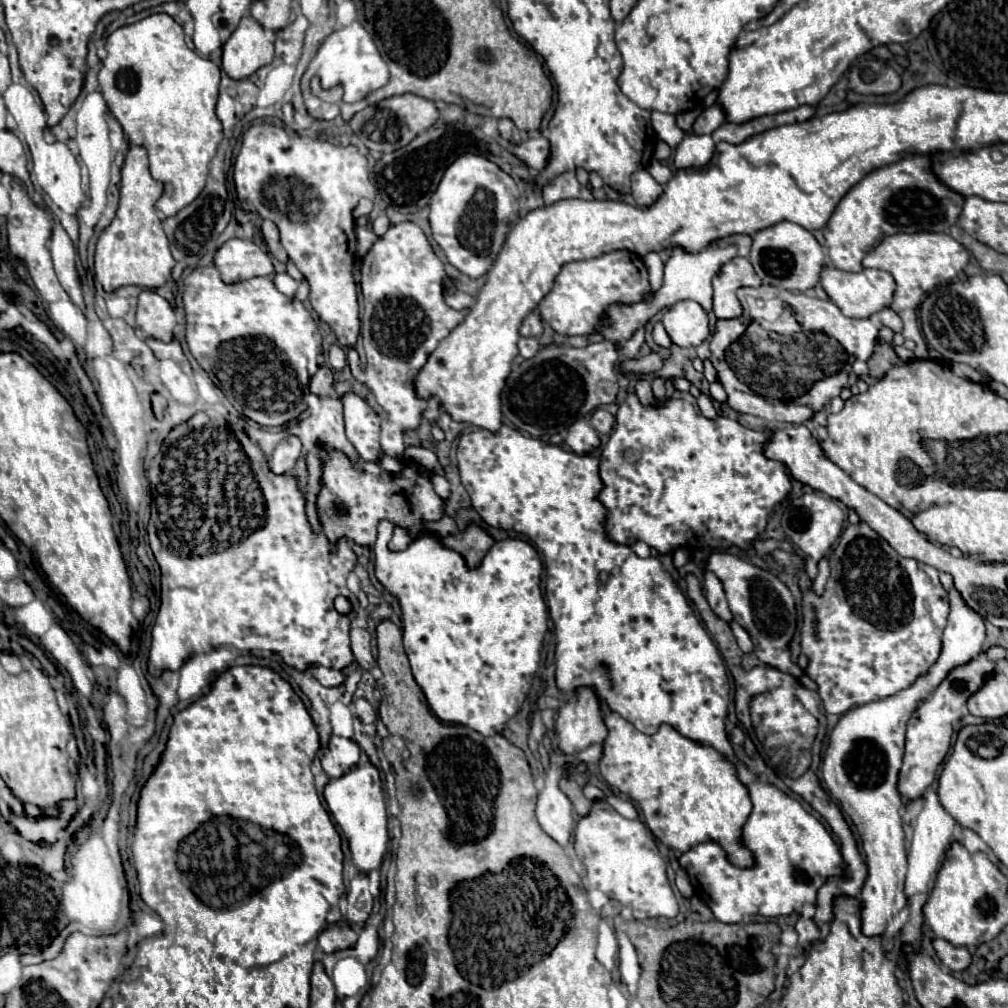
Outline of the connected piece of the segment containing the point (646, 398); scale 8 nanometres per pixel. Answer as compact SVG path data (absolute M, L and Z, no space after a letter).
M638 379L636 381L636 395L642 403L654 403L654 395L652 395L652 387L646 379Z

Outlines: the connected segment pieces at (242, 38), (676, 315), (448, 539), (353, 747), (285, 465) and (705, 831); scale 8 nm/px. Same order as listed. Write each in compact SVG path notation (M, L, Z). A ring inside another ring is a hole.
M250 15L240 21L240 27L230 35L222 49L222 69L234 81L248 79L254 71L274 59L274 45Z
M678 301L662 317L672 343L680 347L698 347L710 335L708 313L696 301Z
M470 523L470 525L466 525L464 531L454 533L454 535L446 535L442 539L442 543L446 547L454 549L454 551L460 551L464 555L466 563L474 567L474 565L480 563L480 559L484 557L484 553L492 547L494 539L482 527Z
M330 735L330 745L322 757L322 769L328 773L328 777L336 779L344 775L344 771L350 771L360 761L360 747L356 741Z
M288 435L284 437L278 447L274 449L272 457L270 457L270 467L274 473L288 473L294 469L298 457L302 451L302 443L296 435Z
M610 713L604 721L608 727L608 737L604 741L604 755L600 759L600 775L608 787L618 789L620 793L628 795L630 801L638 803L646 825L658 841L682 853L698 843L714 841L726 851L732 865L754 865L754 853L748 851L742 843L742 827L752 813L752 801L748 795L748 787L738 779L738 771L732 761L728 761L714 747L680 735L672 725L662 725L654 735L644 735L616 713Z

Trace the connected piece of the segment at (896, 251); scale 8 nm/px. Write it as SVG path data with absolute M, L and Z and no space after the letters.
M898 233L898 235L888 235L882 239L882 243L872 249L862 265L864 267L874 267L874 269L882 269L892 273L892 277L896 279L896 293L894 293L894 301L890 305L890 309L894 309L900 319L904 321L904 329L902 335L906 339L916 341L916 349L914 355L916 359L926 359L928 351L926 351L926 341L922 337L922 331L916 323L916 309L922 303L922 297L934 289L936 285L954 279L970 261L970 251L966 247L962 247L956 239L952 239L948 233Z

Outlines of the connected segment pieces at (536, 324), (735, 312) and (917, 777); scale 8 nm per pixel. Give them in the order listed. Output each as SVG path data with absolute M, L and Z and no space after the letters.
M530 313L524 319L524 323L520 327L520 335L524 335L524 337L540 337L542 335L542 321L540 321L538 313Z
M736 257L728 261L712 281L714 285L714 315L718 319L734 319L742 315L736 289L740 287L758 287L760 277L748 259Z
M992 647L992 649L984 651L972 663L952 669L948 673L948 677L936 687L936 691L912 713L912 717L908 721L908 729L906 729L906 751L904 751L902 767L898 773L898 791L902 797L906 797L908 801L916 801L934 783L936 769L944 761L944 757L950 749L952 721L962 719L968 695L972 695L972 691L980 689L984 675L992 673L998 667L998 661L1004 657L1006 657L1006 651L1002 647Z

